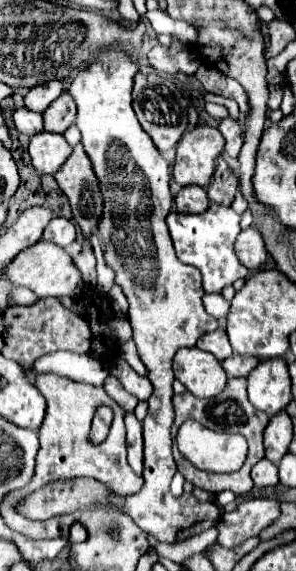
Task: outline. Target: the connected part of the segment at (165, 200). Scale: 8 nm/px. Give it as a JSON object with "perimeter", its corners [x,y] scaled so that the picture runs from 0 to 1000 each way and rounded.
{"perimeter":[[[368,81],[334,95],[328,105],[301,109],[287,119],[267,119],[247,130],[226,161],[247,168],[247,175],[260,182],[253,217],[274,228],[274,252],[314,284],[314,298],[341,319],[341,336],[355,347],[355,364],[348,364],[348,378],[334,389],[334,410],[361,424],[355,427],[355,455],[389,473],[389,480],[395,480],[389,494],[416,504],[416,511],[436,525],[429,553],[436,553],[436,564],[449,574],[449,595],[463,602],[470,627],[497,641],[497,662],[510,665],[510,673],[524,680],[503,697],[503,725],[483,736],[483,767],[490,767],[483,841],[490,841],[490,848],[463,865],[449,865],[436,872],[389,872],[389,869],[368,869],[368,862],[355,862],[355,855],[334,844],[301,841],[301,837],[172,844],[166,851],[145,851],[139,858],[125,858],[98,872],[84,872],[64,883],[64,897],[91,907],[111,907],[111,911],[152,911],[152,907],[179,907],[199,900],[253,897],[260,890],[307,890],[321,883],[361,886],[361,876],[375,876],[382,886],[429,897],[470,925],[483,925],[510,939],[524,939],[537,949],[584,953],[584,949],[611,946],[605,928],[625,928],[625,925],[652,921],[659,914],[679,914],[686,907],[693,907],[693,925],[733,918],[733,890],[713,879],[679,883],[652,865],[625,865],[618,872],[598,876],[571,862],[571,848],[598,827],[591,806],[578,799],[574,753],[584,732],[591,732],[584,704],[578,704],[591,658],[584,658],[578,634],[584,634],[584,623],[605,609],[659,606],[659,599],[679,585],[733,578],[733,560],[713,557],[679,532],[679,518],[693,515],[679,504],[679,476],[659,466],[611,462],[591,438],[584,438],[584,424],[571,417],[571,403],[557,392],[557,382],[564,382],[578,357],[584,357],[584,343],[571,336],[571,284],[537,270],[537,263],[524,259],[510,242],[483,231],[483,224],[463,214],[456,196],[443,189],[443,154],[449,154],[456,130],[463,130],[463,112],[449,105],[449,95],[409,81]]]}

